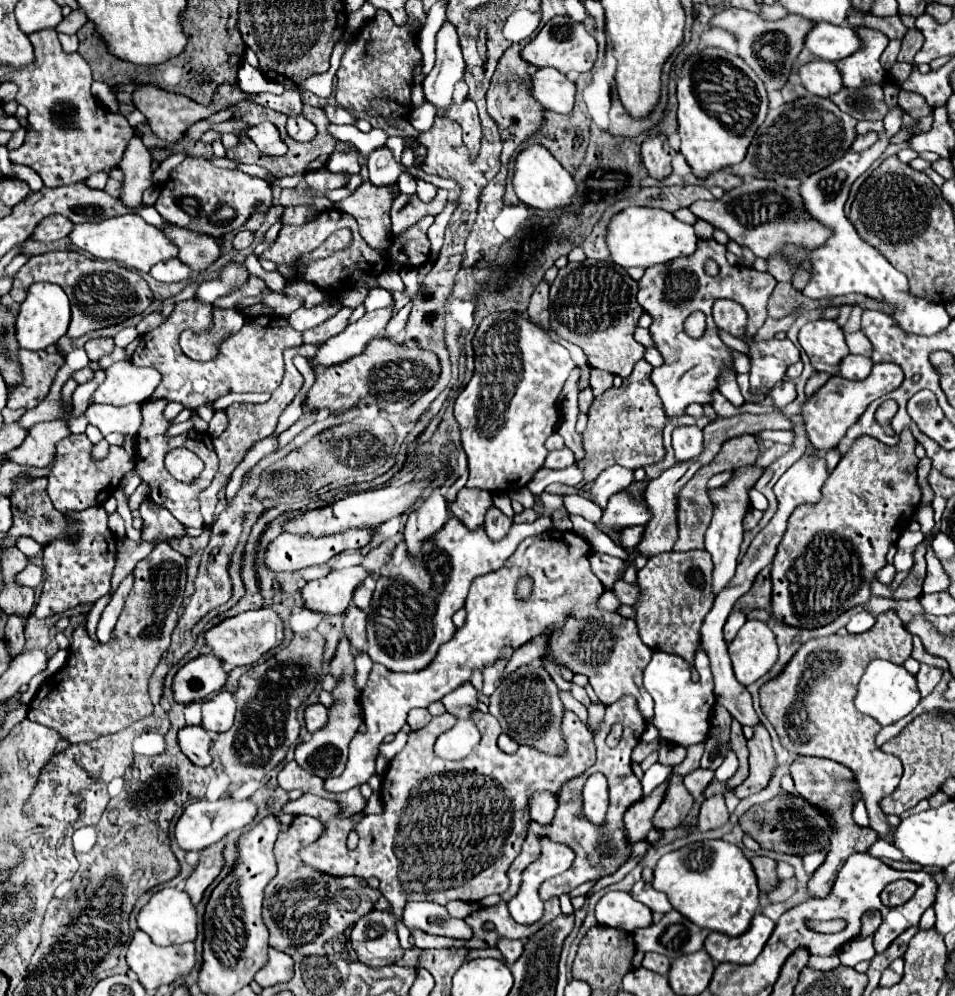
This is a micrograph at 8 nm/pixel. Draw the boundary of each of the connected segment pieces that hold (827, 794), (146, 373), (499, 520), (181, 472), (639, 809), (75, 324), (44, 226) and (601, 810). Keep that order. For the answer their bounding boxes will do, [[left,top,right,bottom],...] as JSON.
[[790,756,878,896],[90,362,162,404],[486,506,512,542],[166,448,204,482],[624,778,670,844],[10,250,154,340],[30,216,74,242],[584,774,608,826]]

